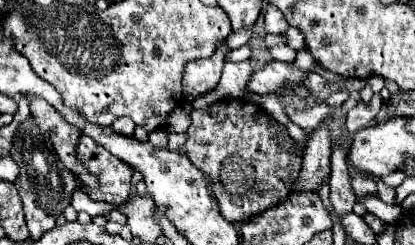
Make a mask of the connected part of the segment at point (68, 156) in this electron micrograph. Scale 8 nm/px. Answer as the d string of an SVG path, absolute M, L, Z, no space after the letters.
M27 94L27 98L30 100L30 113L32 118L36 120L36 124L48 134L48 138L52 140L60 160L64 162L64 166L74 172L86 186L90 188L96 188L98 182L96 182L96 176L90 176L88 170L78 162L76 158L76 146L78 146L78 140L80 140L80 130L72 124L68 124L54 108L50 108L50 105L40 97L30 96Z

